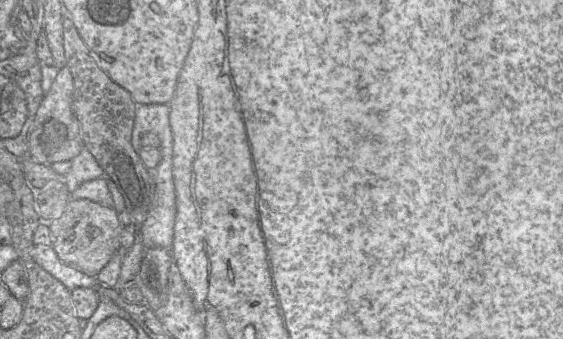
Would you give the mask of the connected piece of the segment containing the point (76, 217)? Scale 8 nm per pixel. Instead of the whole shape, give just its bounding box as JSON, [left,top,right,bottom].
[49,199,119,277]

